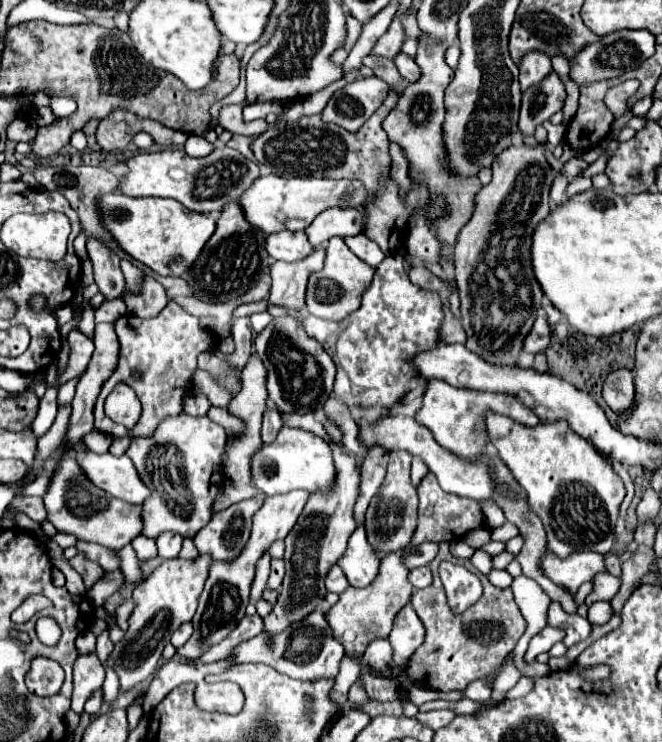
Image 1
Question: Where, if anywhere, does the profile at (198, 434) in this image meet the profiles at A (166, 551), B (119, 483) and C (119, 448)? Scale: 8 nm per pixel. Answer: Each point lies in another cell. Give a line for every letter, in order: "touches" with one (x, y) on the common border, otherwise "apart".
A: touches (171, 531)
B: touches (139, 477)
C: touches (128, 445)

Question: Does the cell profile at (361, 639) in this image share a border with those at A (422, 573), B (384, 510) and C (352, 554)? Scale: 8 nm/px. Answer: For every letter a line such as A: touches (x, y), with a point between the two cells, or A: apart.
A: touches (409, 580)
B: touches (394, 552)
C: touches (371, 582)

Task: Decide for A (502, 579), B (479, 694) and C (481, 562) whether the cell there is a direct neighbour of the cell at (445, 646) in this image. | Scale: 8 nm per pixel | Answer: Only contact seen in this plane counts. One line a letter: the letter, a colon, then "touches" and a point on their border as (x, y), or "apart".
A: touches (495, 585)
B: touches (475, 680)
C: touches (476, 569)

